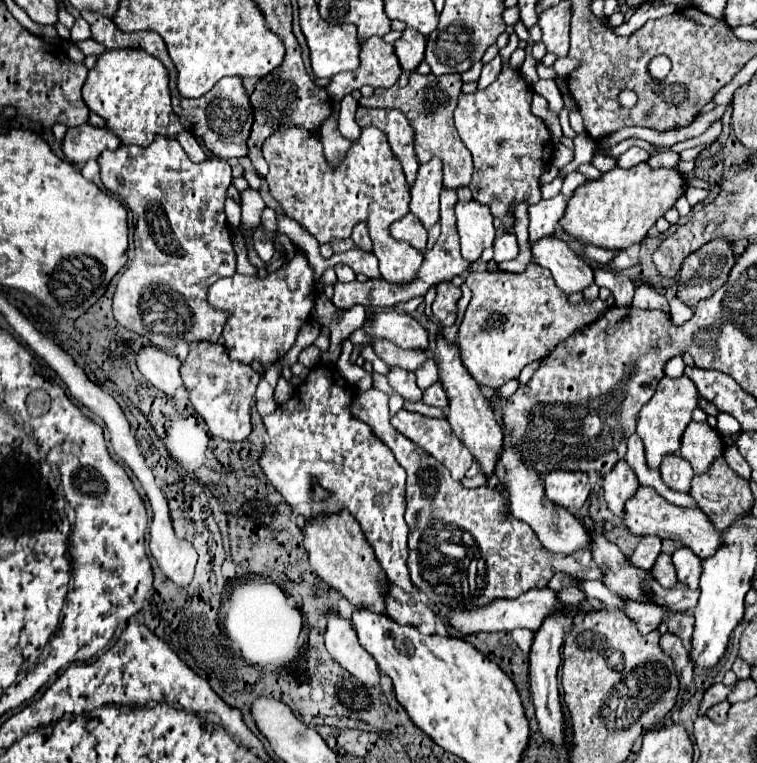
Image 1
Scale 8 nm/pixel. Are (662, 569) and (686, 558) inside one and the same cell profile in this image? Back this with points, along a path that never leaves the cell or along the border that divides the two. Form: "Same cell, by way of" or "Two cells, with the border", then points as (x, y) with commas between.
Two cells, with the border (672, 556), (673, 564), (675, 564), (675, 568), (677, 569), (678, 581)

